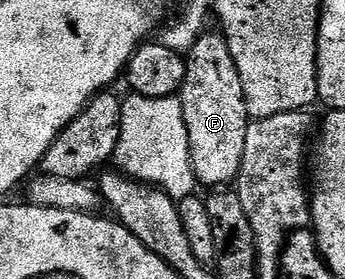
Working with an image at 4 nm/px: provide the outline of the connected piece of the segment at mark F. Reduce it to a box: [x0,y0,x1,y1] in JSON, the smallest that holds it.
[179,31,251,187]

